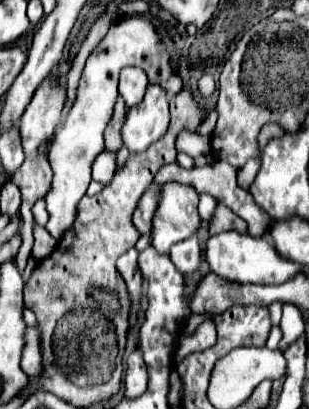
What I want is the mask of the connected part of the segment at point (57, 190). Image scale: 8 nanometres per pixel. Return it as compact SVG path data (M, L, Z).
M141 16L121 18L117 26L113 26L109 34L99 42L99 46L89 54L79 80L79 92L73 102L73 108L69 110L63 128L57 130L55 142L49 152L53 182L51 182L51 190L45 196L45 204L49 212L49 220L45 228L57 242L73 225L77 202L85 196L87 186L91 182L91 164L97 158L97 154L105 149L103 122L109 124L115 100L119 96L117 92L119 72L125 66L143 68L149 76L149 82L163 86L169 96L175 96L177 92L181 92L181 86L183 86L181 78L171 70L169 54L159 34L155 32L153 24Z

